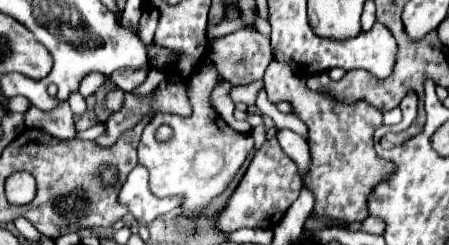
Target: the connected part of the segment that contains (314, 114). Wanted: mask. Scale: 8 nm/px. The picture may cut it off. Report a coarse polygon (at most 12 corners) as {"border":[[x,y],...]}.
{"border":[[281,61],[263,79],[309,127],[313,213],[369,217],[395,171],[373,149],[383,113],[311,91]]}

